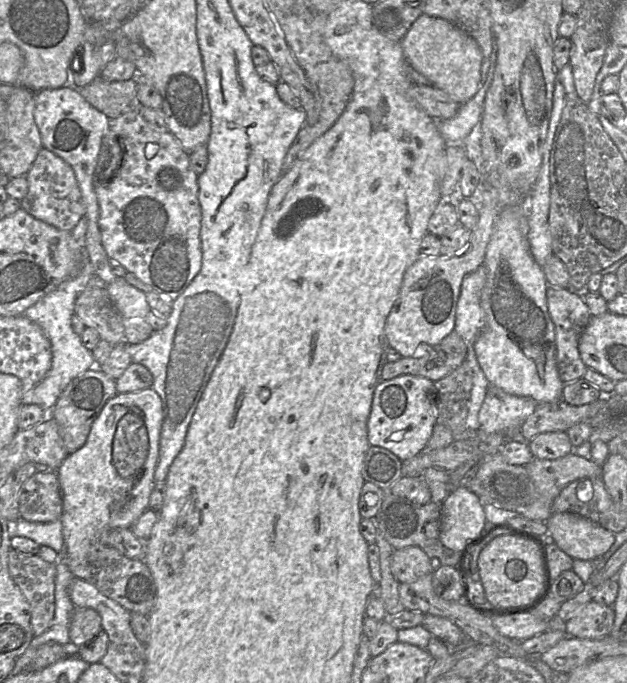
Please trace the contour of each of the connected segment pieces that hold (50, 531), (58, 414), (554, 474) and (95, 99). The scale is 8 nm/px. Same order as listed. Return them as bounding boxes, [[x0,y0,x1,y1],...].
[[7,518,64,554],[50,367,116,454],[462,453,602,522],[77,76,140,119]]

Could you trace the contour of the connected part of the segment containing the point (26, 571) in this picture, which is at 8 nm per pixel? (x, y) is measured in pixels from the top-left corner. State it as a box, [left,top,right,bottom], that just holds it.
[8,548,56,637]

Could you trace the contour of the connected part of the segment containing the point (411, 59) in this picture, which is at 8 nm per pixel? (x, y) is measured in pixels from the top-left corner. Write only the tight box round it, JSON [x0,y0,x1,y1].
[401,15,483,105]

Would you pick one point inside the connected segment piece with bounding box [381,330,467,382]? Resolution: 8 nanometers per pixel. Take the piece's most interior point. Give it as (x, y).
(437, 361)

